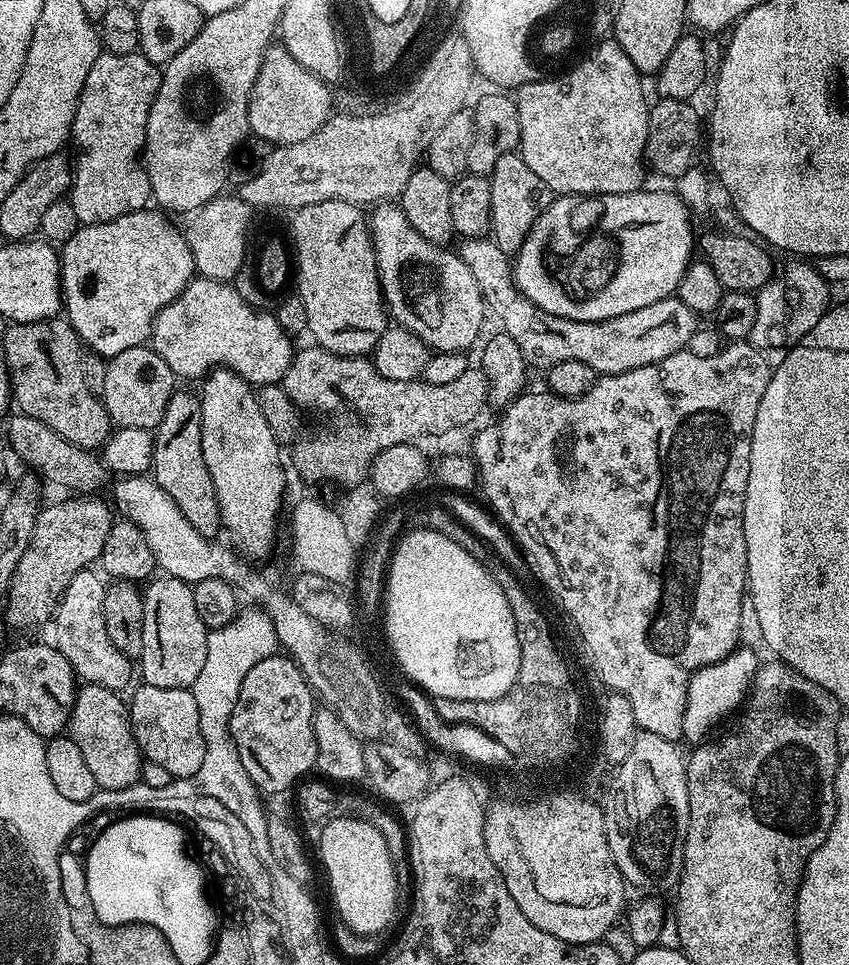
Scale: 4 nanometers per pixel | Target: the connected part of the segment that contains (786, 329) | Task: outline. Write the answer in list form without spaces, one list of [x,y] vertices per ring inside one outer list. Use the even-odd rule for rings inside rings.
[[[790,260],[786,266],[781,269],[779,267],[776,274],[777,276],[755,295],[758,311],[748,339],[772,368],[782,364],[789,349],[817,325],[819,318],[825,315],[832,302],[828,281],[822,278],[811,263]]]

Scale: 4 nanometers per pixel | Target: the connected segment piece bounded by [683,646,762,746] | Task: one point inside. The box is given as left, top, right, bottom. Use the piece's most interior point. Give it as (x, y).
(715, 691)

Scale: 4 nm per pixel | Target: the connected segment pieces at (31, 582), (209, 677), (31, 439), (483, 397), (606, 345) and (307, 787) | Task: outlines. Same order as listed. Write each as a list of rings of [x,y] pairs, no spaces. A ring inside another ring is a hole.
[[[70,496],[68,500],[62,500],[52,504],[37,513],[34,533],[30,546],[26,548],[21,561],[18,564],[18,570],[12,579],[9,593],[6,597],[6,618],[9,624],[14,628],[22,630],[40,626],[55,615],[55,610],[64,596],[66,586],[70,584],[70,579],[74,574],[87,569],[101,557],[104,544],[113,528],[116,518],[111,505],[105,500],[96,500],[94,496]]]
[[[256,606],[237,611],[236,616],[226,626],[209,631],[206,642],[206,662],[192,684],[194,702],[198,702],[198,718],[204,735],[206,758],[202,758],[198,776],[194,777],[202,796],[221,797],[235,812],[234,818],[242,822],[250,832],[258,858],[268,862],[273,859],[270,844],[267,842],[267,820],[264,817],[264,800],[256,783],[246,774],[242,758],[230,734],[230,714],[234,714],[234,702],[238,702],[238,690],[251,668],[258,666],[262,658],[277,655],[281,647],[272,625],[272,617],[267,611]]]
[[[16,414],[8,424],[6,439],[11,455],[15,459],[17,456],[22,463],[33,468],[29,468],[33,473],[39,474],[45,481],[48,479],[50,483],[57,484],[60,488],[73,488],[71,491],[76,494],[92,494],[104,483],[105,485],[109,483],[110,471],[95,451],[66,442],[66,438],[54,434],[50,426],[46,426],[34,416]]]
[[[319,346],[304,348],[295,353],[292,365],[285,374],[282,387],[284,393],[301,410],[312,408],[315,404],[344,404],[340,416],[344,419],[344,432],[324,432],[321,436],[308,436],[297,439],[296,468],[308,480],[337,480],[345,486],[363,485],[369,479],[374,458],[382,450],[399,444],[420,442],[423,436],[444,436],[451,428],[464,428],[489,403],[488,389],[490,381],[483,368],[469,366],[455,382],[446,382],[446,386],[427,384],[419,380],[394,382],[394,378],[382,378],[371,359],[363,356],[339,356]]]
[[[468,238],[464,245],[458,248],[458,254],[466,266],[470,266],[470,274],[474,274],[474,282],[478,282],[478,288],[484,295],[484,303],[494,315],[500,319],[499,327],[514,342],[518,342],[518,350],[522,350],[524,360],[533,369],[547,370],[558,366],[558,362],[586,362],[590,370],[594,370],[600,376],[613,376],[622,374],[626,370],[638,370],[638,366],[650,366],[654,362],[662,362],[662,358],[670,358],[670,354],[678,354],[689,347],[688,344],[696,336],[697,313],[686,306],[675,295],[662,298],[658,302],[650,302],[650,306],[642,306],[639,310],[630,310],[630,314],[618,314],[618,318],[606,318],[598,322],[578,322],[565,316],[546,314],[534,302],[522,294],[520,287],[516,285],[516,274],[513,261],[490,238]]]
[[[305,779],[294,792],[294,811],[299,823],[300,820],[304,823],[304,826],[302,825],[303,831],[305,833],[312,832],[312,834],[318,834],[331,820],[336,819],[337,816],[349,816],[350,818],[358,818],[359,820],[368,820],[376,827],[378,834],[382,834],[386,846],[392,844],[390,858],[394,866],[396,885],[404,884],[404,880],[412,881],[412,866],[408,863],[408,833],[405,825],[403,823],[399,824],[387,812],[389,809],[379,799],[373,798],[371,795],[368,795],[368,797],[363,796],[360,792],[335,792],[332,789],[335,787],[327,779],[312,779]]]

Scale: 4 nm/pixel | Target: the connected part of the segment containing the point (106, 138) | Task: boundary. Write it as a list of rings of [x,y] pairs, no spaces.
[[[138,50],[131,52],[130,54],[114,54],[113,52],[101,51],[100,56],[94,62],[94,66],[90,66],[90,74],[86,74],[86,86],[82,86],[82,94],[78,98],[78,106],[74,110],[74,118],[72,119],[72,135],[70,137],[71,147],[74,146],[78,151],[80,151],[80,153],[76,156],[76,160],[74,156],[74,171],[72,174],[70,199],[72,201],[72,205],[74,206],[74,214],[78,214],[81,225],[110,222],[111,220],[122,218],[122,214],[138,212],[149,207],[152,187],[150,186],[148,172],[144,168],[142,153],[144,150],[144,135],[146,134],[148,111],[154,102],[154,98],[158,94],[160,74],[161,69],[158,65],[147,60],[147,58],[145,58],[145,56],[143,56],[143,54]]]

